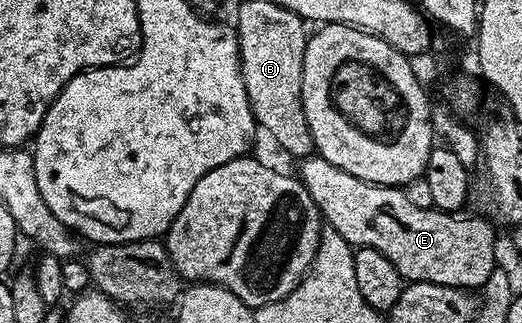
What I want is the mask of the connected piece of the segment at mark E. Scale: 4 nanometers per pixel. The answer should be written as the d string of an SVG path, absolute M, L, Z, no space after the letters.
M311 155L299 162L298 177L311 195L321 218L351 246L378 249L405 282L479 289L495 264L497 230L484 219L462 218L449 212L421 209L406 198L403 188L376 186Z

